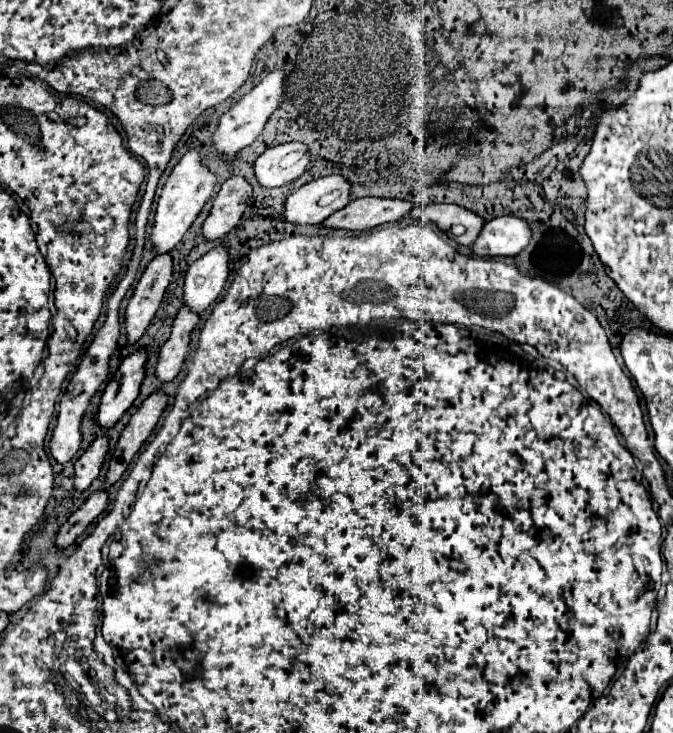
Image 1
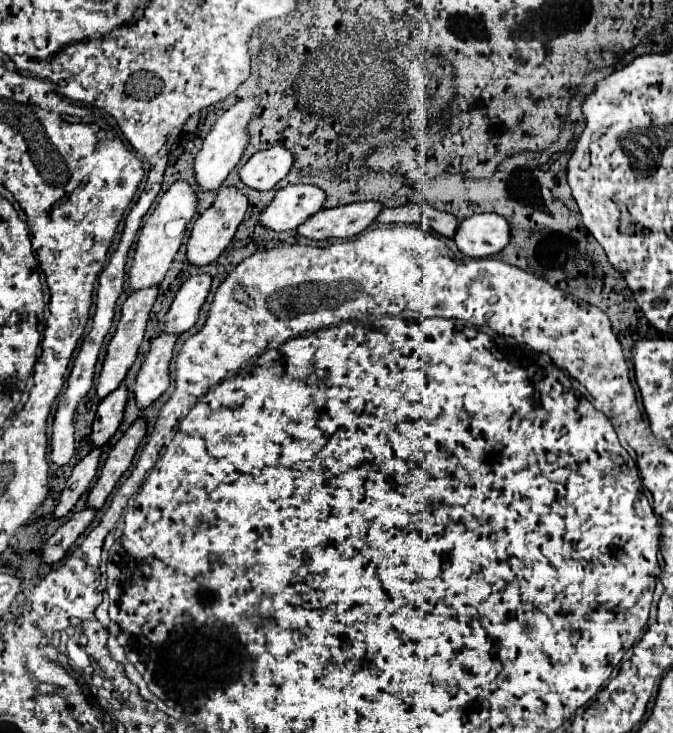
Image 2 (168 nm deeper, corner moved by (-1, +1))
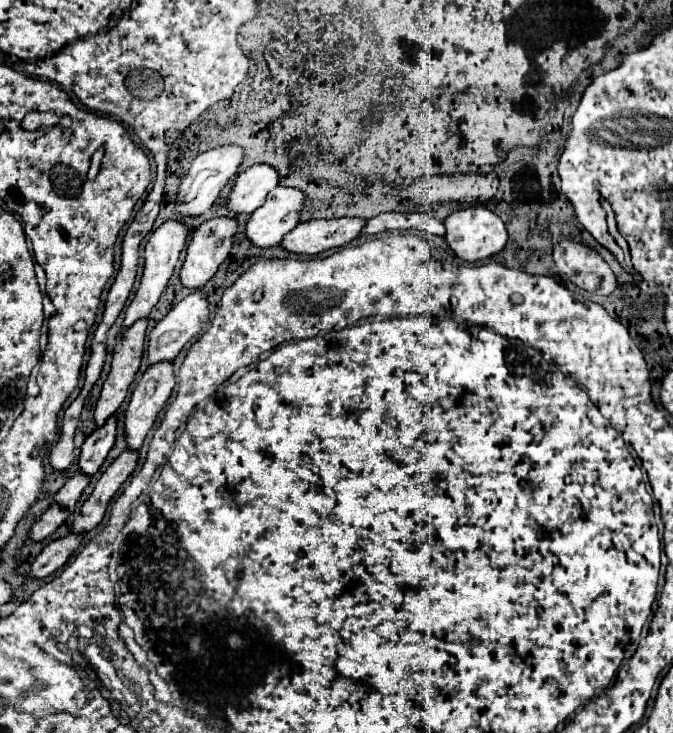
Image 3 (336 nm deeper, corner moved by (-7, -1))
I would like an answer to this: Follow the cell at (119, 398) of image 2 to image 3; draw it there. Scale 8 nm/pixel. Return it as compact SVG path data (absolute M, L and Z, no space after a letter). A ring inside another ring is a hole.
M109 417L107 423L99 429L95 429L85 443L81 445L81 453L79 453L79 471L85 475L95 475L101 467L101 463L105 461L109 449L115 443L115 427L117 427L117 419Z

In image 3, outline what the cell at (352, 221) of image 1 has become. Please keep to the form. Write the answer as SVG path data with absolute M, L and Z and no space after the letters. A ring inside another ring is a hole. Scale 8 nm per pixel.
M341 217L341 219L317 219L299 223L297 229L289 231L281 249L297 255L317 255L353 241L365 225L365 219L359 217Z

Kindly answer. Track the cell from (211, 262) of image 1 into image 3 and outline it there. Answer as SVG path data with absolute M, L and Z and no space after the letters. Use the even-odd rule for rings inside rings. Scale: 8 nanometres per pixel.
M203 289L193 291L191 295L187 295L179 305L175 305L151 331L149 335L149 347L147 347L147 365L155 365L161 361L169 361L173 363L175 357L181 353L181 349L203 331L205 323L209 317L209 303L207 303L207 295Z

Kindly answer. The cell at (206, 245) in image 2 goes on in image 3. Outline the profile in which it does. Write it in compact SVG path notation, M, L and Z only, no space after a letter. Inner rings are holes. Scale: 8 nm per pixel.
M229 217L209 219L195 229L179 275L183 287L203 287L215 275L229 255L235 229L237 221Z

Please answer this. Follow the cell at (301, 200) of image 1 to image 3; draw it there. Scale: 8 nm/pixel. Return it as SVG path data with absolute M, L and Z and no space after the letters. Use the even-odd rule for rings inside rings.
M289 187L273 189L265 205L251 213L245 225L247 239L261 249L279 245L283 235L297 227L303 205L305 199L299 189Z

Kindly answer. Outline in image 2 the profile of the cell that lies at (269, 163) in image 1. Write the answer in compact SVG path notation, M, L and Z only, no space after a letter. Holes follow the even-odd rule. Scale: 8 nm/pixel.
M275 145L265 151L255 153L239 171L243 183L247 187L267 191L273 189L293 167L293 153Z

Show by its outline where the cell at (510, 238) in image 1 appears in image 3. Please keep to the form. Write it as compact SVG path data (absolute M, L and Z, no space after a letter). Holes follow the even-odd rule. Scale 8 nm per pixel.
M467 207L467 209L455 211L445 217L443 225L445 225L443 239L447 241L447 245L453 249L453 253L459 259L469 261L469 263L475 263L475 261L481 261L481 259L487 259L487 257L499 253L507 243L505 223L493 211L489 211L485 207Z

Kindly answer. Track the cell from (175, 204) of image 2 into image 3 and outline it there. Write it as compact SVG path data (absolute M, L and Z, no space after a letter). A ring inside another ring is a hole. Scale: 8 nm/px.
M167 221L163 223L159 229L155 229L145 245L145 269L143 269L143 275L141 275L141 281L139 281L139 289L135 293L135 299L131 301L127 313L125 313L125 319L123 319L123 325L121 325L121 331L127 331L135 321L139 319L145 319L149 317L151 309L157 305L161 293L165 291L167 287L167 281L177 265L177 259L185 247L185 239L187 239L187 227L179 221Z

